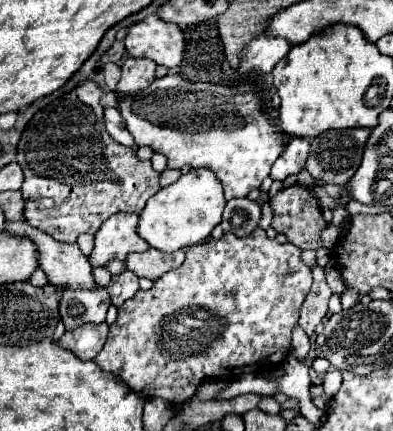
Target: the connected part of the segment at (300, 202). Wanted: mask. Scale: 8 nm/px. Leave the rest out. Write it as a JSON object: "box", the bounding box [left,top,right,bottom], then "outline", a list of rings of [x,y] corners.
{"box":[270,185,326,249],"outline":[[[294,185],[282,189],[270,199],[270,205],[274,209],[272,227],[278,233],[284,233],[288,241],[300,249],[320,247],[320,229],[324,229],[326,223],[314,195],[306,187]]]}

